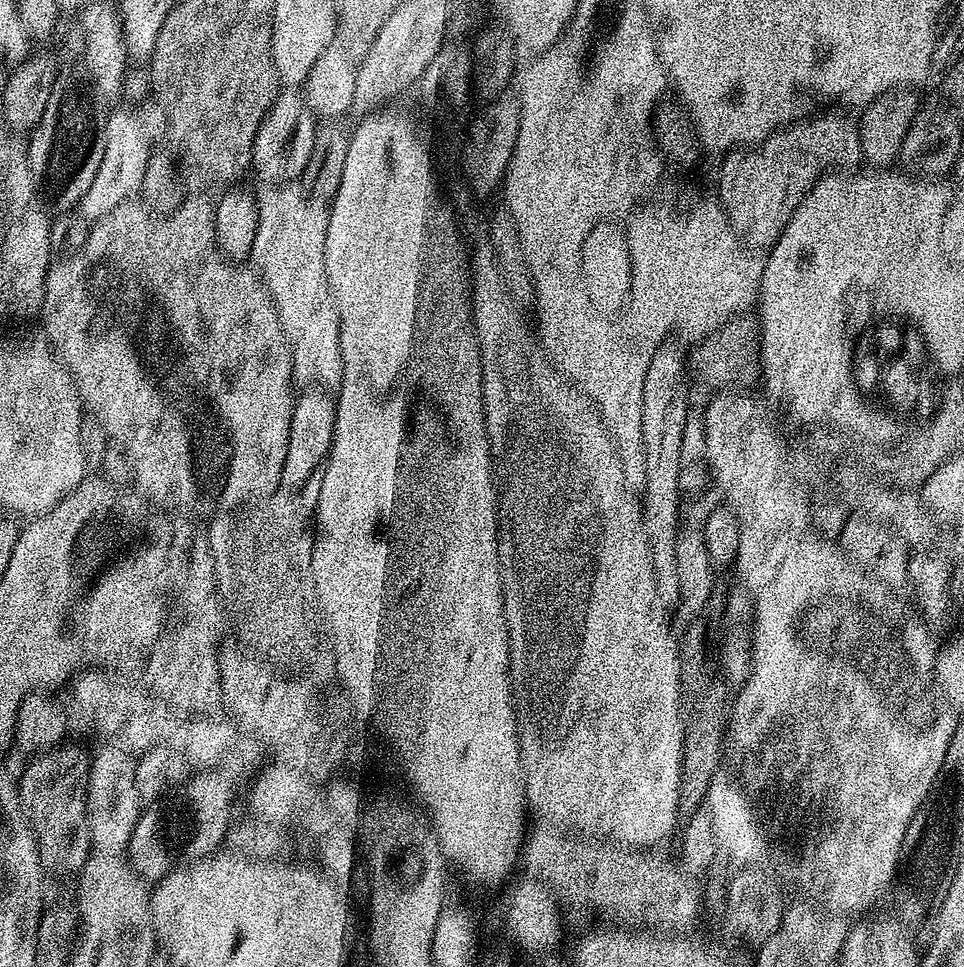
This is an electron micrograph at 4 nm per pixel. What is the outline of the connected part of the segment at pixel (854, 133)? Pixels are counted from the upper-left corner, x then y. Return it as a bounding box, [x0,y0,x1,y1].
[718,110,861,248]

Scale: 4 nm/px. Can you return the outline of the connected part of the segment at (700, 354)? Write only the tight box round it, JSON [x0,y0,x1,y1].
[686,315,762,390]

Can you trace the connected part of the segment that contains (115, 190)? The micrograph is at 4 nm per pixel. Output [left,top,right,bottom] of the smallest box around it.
[78,112,150,221]

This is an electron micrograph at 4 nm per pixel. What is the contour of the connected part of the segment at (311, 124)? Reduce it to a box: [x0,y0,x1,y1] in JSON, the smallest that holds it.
[251,91,317,185]

